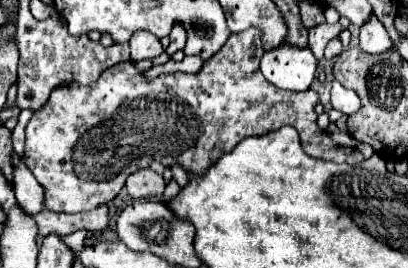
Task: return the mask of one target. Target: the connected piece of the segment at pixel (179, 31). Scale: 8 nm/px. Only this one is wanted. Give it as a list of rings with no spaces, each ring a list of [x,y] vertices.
[[[176,26],[176,28],[172,28],[172,32],[170,32],[170,46],[166,48],[166,54],[168,56],[172,56],[174,52],[178,52],[178,50],[182,50],[184,48],[184,44],[186,44],[186,32],[184,32],[184,28],[182,26]]]

